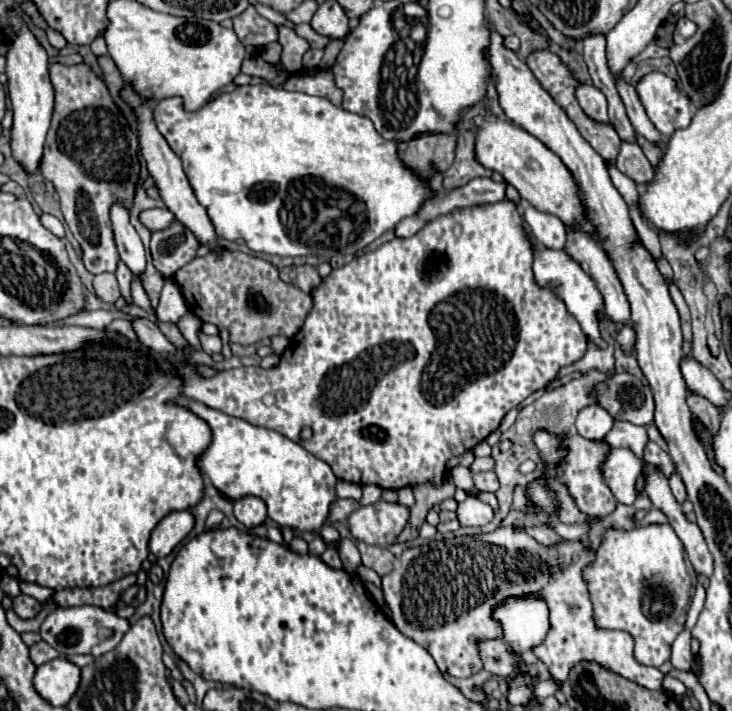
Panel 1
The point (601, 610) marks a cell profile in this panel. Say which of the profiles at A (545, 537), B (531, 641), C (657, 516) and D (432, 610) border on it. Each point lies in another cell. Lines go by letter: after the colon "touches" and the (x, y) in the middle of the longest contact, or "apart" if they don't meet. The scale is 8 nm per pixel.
A: apart
B: apart
C: touches (651, 522)
D: touches (610, 628)

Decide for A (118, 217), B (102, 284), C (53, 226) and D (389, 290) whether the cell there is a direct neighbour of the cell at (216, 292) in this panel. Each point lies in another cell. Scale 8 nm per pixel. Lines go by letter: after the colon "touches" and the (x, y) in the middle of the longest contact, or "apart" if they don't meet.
A: apart
B: apart
C: apart
D: touches (305, 317)

